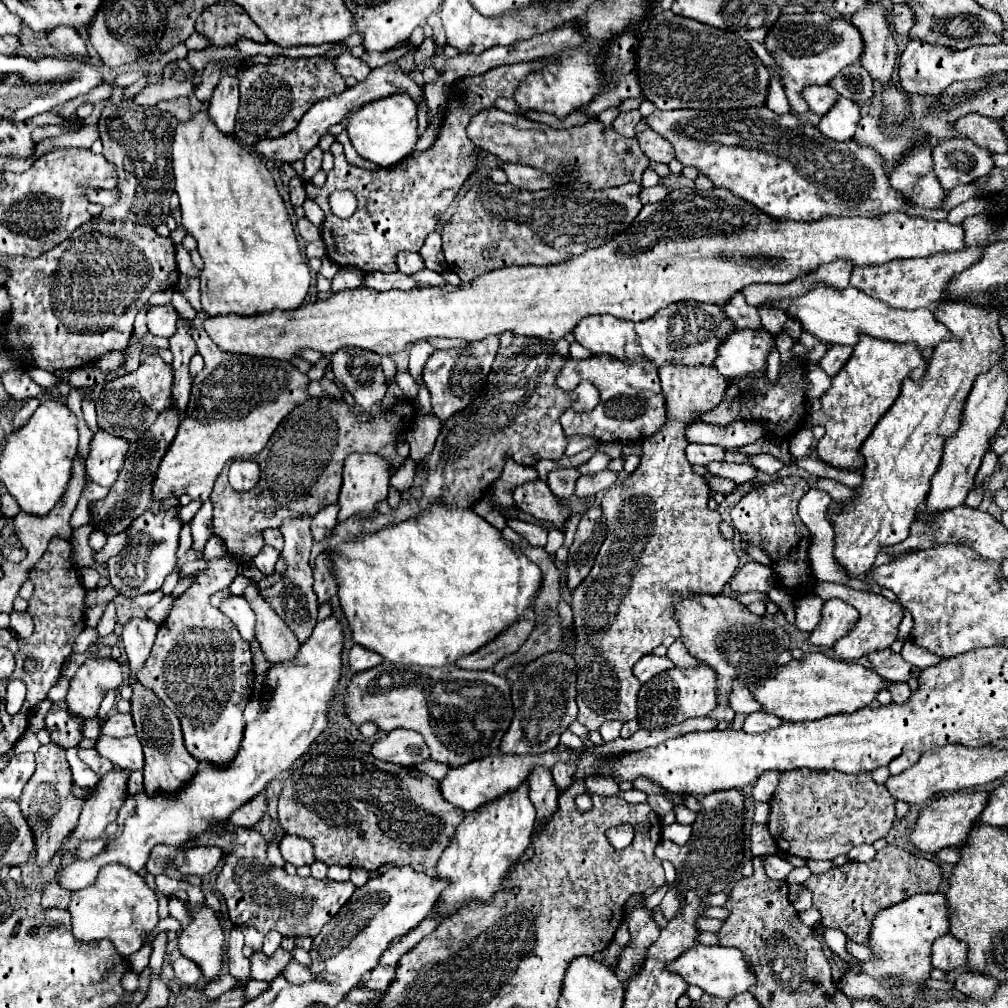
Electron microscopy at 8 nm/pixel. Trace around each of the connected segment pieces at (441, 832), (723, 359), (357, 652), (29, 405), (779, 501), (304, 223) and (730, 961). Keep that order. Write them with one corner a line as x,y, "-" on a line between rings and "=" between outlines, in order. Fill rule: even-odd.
304,760
286,774
284,788
282,788
280,800
278,800
280,826
286,830
286,834
296,834
296,836
310,840
314,844
314,850
316,850
316,856
320,862
324,862
326,866
340,864
340,866
350,866
350,868
364,868
368,872
374,872
384,864
396,864
396,866
412,866
416,872
434,874
434,866
436,866
440,854
452,842
456,828
464,820
464,816
466,816
466,812
462,808
456,808
448,800
444,800
438,780
434,780
432,776
422,774
418,770
412,770
406,766
396,766
396,764
386,764
380,760
=
734,330
718,344
714,366
724,378
762,372
772,346
774,338
766,330
=
356,644
350,650
350,660
348,662
350,662
350,670
352,672
364,672
364,670
370,670
370,668
382,664
384,658
380,654
376,654
376,652
372,652
372,650
362,648
362,646
=
30,398
30,400
16,412
16,416
14,416
14,428
16,428
16,430
22,428
22,426
30,420
30,416
36,412
36,408
38,408
38,400
36,400
36,398
=
790,476
790,480
776,480
770,484
762,484
752,488
734,508
732,508
732,522
740,534
742,548
746,550
748,544
758,546
764,550
772,562
776,574
776,586
782,588
792,600
802,600
804,594
814,594
816,580
812,568
808,564
808,548
810,548
810,530
798,516
798,502
810,490
808,482
800,476
=
298,218
296,226
298,226
298,232
300,232
304,242
314,242
314,240
320,238
320,228
314,226
308,218
=
702,946
690,948
684,952
684,956
678,956
674,962
670,962
672,972
678,972
684,976
688,984
700,986
706,994
718,996
718,998
734,998
736,994
742,994
750,990
756,984
756,974
750,970
742,950
728,948
728,946

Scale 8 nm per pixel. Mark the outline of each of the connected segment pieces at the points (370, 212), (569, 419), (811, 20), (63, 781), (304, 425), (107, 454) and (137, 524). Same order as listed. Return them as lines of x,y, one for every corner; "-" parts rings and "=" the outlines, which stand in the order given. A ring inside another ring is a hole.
544,60
498,66
480,76
466,76
454,82
436,142
424,152
412,152
392,168
364,170
352,166
344,156
342,144
334,142
330,148
334,156
334,168
328,172
326,184
322,188
314,188
312,184
306,186
306,194
314,196
314,200
326,214
326,220
322,224
326,256
340,268
354,266
364,274
396,272
398,252
418,252
424,246
426,236
438,230
442,212
452,204
462,184
480,166
478,148
472,144
472,140
466,138
470,120
484,108
492,108
496,98
512,98
518,84
528,74
540,72
544,66
-
334,190
350,190
358,198
358,208
350,218
338,218
332,214
328,196
=
596,354
582,362
566,360
556,376
556,384
568,392
574,390
582,380
592,382
600,390
600,404
590,414
578,414
574,410
564,410
560,424
566,436
590,436
596,442
640,442
650,438
666,422
666,404
658,380
658,368
652,362
642,364
622,364
608,354
=
824,12
812,14
782,14
780,20
768,30
766,48
782,68
786,96
796,114
805,113
809,108
800,101
800,90
810,84
828,84
842,68
860,62
864,52
864,40
858,28
844,18
832,18
=
54,742
40,746
40,750
36,752
36,772
24,786
24,792
18,804
20,804
24,818
28,820
28,826
34,832
36,864
44,868
60,852
62,842
76,828
76,820
84,806
84,800
80,800
74,794
74,780
72,780
72,772
64,756
64,748
60,748
=
310,398
288,414
290,418
286,418
276,428
266,448
260,454
256,454
256,464
262,466
262,472
260,472
258,484
252,490
248,492
232,490
232,486
228,484
228,468
220,472
220,476
216,478
214,490
210,494
210,500
214,504
212,526
214,526
214,534
224,540
226,550
232,558
240,562
250,562
264,548
262,532
266,528
280,528
284,520
290,520
296,516
314,516
320,510
320,500
322,500
322,508
328,504
336,504
338,492
342,486
342,468
344,468
346,456
354,452
376,452
378,456
384,456
386,460
390,460
390,474
394,474
400,468
400,464
404,464
404,458
396,452
396,434
406,432
410,428
416,414
416,406
410,400
402,400
390,410
384,410
378,404
370,412
374,414
374,422
360,424
346,402
334,402
328,398
=
98,430
92,438
90,456
86,460
86,472
90,480
110,488
120,474
126,452
128,452
128,442
124,438
=
150,510
138,516
132,526
126,530
128,544
126,548
108,560
110,584
126,598
136,598
160,590
164,580
176,570
176,552
178,552
178,534
182,522
176,518
176,510
152,514

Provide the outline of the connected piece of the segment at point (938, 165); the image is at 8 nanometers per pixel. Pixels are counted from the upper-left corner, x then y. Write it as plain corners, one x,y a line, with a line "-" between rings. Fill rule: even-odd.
968,138
944,140
944,144
932,148
932,158
936,178
946,190
970,184
994,170
992,152
980,148

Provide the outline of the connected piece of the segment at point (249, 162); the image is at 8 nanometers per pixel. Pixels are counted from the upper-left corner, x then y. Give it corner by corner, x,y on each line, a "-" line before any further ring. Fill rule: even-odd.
198,112
192,116
190,122
186,124
180,124
176,128
176,134
174,134
174,144
172,144
172,168
174,168
174,180
176,180
176,194
180,196
180,210
182,210
182,226
188,230
190,236
196,238
198,242
198,252
202,254
204,258
204,268
202,268
202,274
200,274
200,292
202,292
202,308
204,312
208,314
230,314
230,312
236,312
236,314
242,314
242,316
258,316
262,312
268,312
268,310
294,310
298,306
304,304
306,296
308,296
308,290
310,290
310,270
300,254
300,248
298,248
298,240
296,240
296,234
294,234
294,228
292,228
292,222
288,218
288,210
284,206
284,200
276,188
276,182
270,174
270,170
266,168
266,164
262,162
262,158
254,156
250,150
242,148
236,144
236,140
232,140
230,136
222,134
210,120
208,120
208,114
206,112

